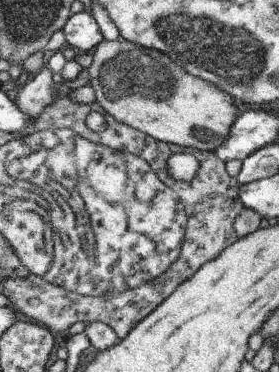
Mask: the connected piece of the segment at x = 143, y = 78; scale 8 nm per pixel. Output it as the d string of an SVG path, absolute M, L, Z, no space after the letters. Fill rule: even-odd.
M102 39L91 53L94 61L88 68L88 73L90 73L90 86L96 93L95 100L116 121L130 125L132 129L142 131L158 141L205 152L216 151L228 139L230 127L241 113L237 102L210 81L186 73L186 69L174 63L166 53L120 39L112 41Z

